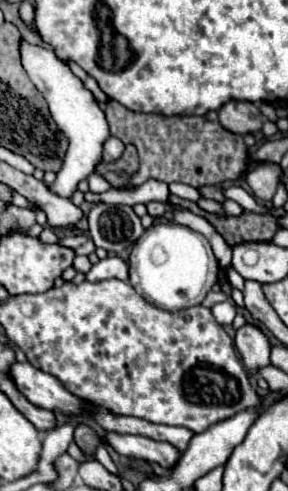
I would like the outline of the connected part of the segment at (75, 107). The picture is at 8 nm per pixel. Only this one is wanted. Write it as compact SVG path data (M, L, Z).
M22 40L20 54L22 54L22 66L28 72L28 78L38 88L38 92L46 98L56 126L68 138L68 152L64 156L62 168L58 170L56 180L48 184L48 188L56 196L72 198L72 194L78 188L78 182L86 180L96 170L96 166L102 162L102 146L112 136L104 110L98 106L98 102L94 100L92 92L84 86L84 82L72 74L68 64L60 60L54 50L46 50L46 48L40 48L40 46L34 46Z

